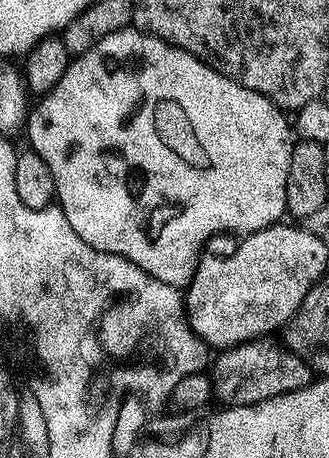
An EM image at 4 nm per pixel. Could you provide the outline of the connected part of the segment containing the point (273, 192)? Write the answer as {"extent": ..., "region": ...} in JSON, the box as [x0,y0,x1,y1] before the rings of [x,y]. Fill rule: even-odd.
{"extent":[26,29,294,289],"region":[[[125,29],[110,33],[110,37],[102,37],[94,49],[75,56],[69,62],[66,73],[62,73],[62,81],[58,81],[54,89],[39,96],[37,103],[40,104],[37,107],[35,104],[26,116],[27,146],[36,151],[42,161],[46,161],[46,169],[50,169],[50,177],[54,177],[55,202],[64,210],[70,229],[74,229],[74,233],[78,233],[86,245],[107,255],[128,259],[152,279],[177,289],[187,288],[194,277],[196,264],[205,250],[204,242],[207,239],[223,231],[233,231],[236,237],[252,235],[285,218],[288,209],[286,177],[290,173],[290,153],[294,146],[294,127],[289,116],[266,97],[246,89],[230,77],[210,69],[210,65],[198,57],[158,37],[135,29]]]}

